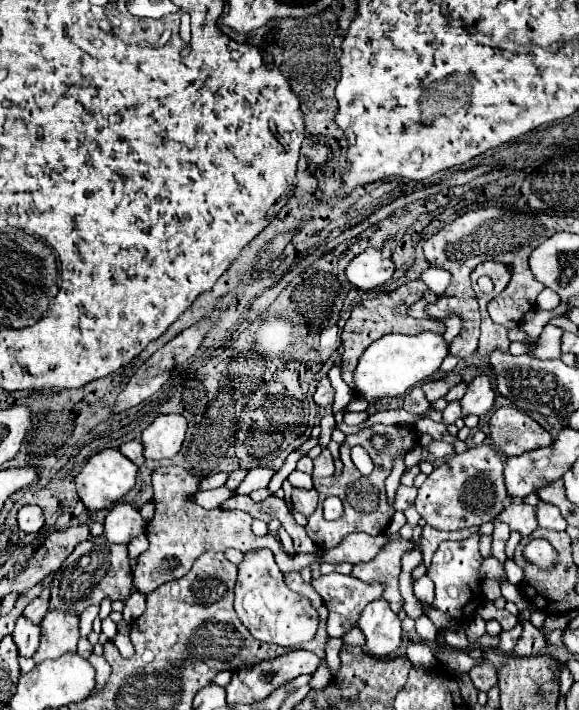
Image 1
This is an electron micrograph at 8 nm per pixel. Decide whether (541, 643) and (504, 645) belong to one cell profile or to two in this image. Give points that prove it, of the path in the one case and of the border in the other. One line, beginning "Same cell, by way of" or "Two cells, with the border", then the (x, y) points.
Two cells, with the border (512, 655), (514, 647), (516, 646), (518, 639), (520, 639), (520, 635), (522, 635), (523, 625), (521, 624), (521, 622)

